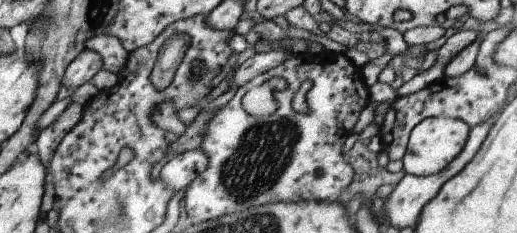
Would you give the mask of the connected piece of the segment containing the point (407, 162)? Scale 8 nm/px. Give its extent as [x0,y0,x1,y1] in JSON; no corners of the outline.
[402,118,469,176]

